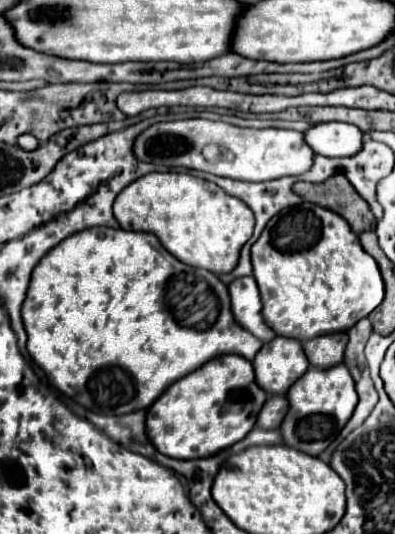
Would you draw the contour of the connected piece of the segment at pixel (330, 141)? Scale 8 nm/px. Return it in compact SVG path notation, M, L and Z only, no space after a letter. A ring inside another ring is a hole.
M318 123L306 133L314 153L324 157L352 157L362 151L364 133L350 123Z

